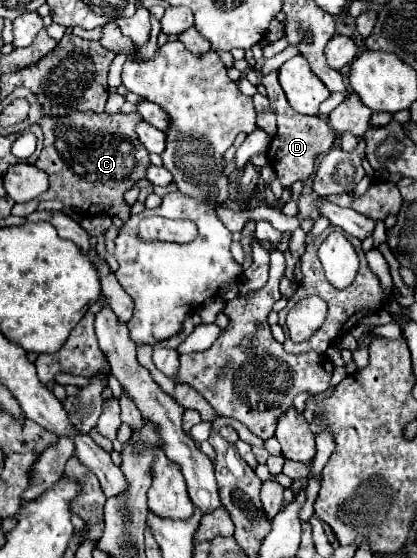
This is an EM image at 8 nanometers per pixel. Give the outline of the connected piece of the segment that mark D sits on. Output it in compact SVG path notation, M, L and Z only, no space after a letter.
M277 72L265 74L261 78L261 84L267 88L267 98L269 98L271 106L277 110L277 136L269 144L267 158L269 158L271 166L275 168L277 178L281 180L281 184L285 188L289 188L295 180L305 180L313 174L317 158L331 148L331 144L335 140L335 132L329 128L329 124L323 118L305 116L305 114L299 114L291 108L291 104L285 98L283 88L279 86Z

